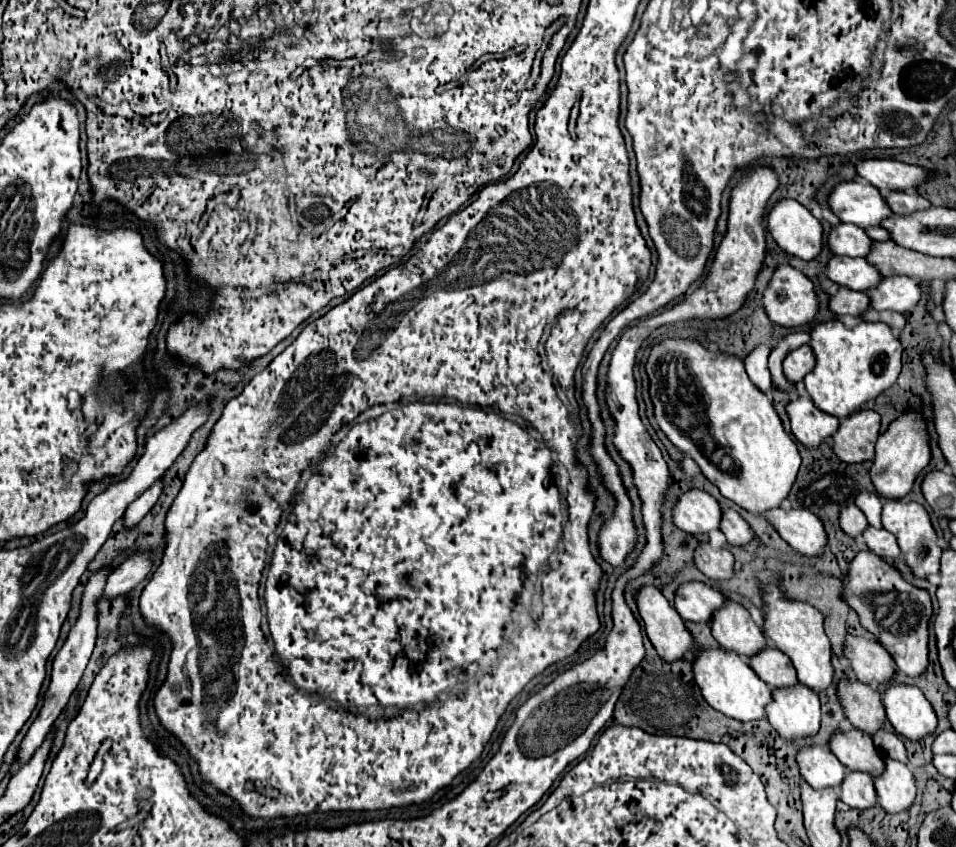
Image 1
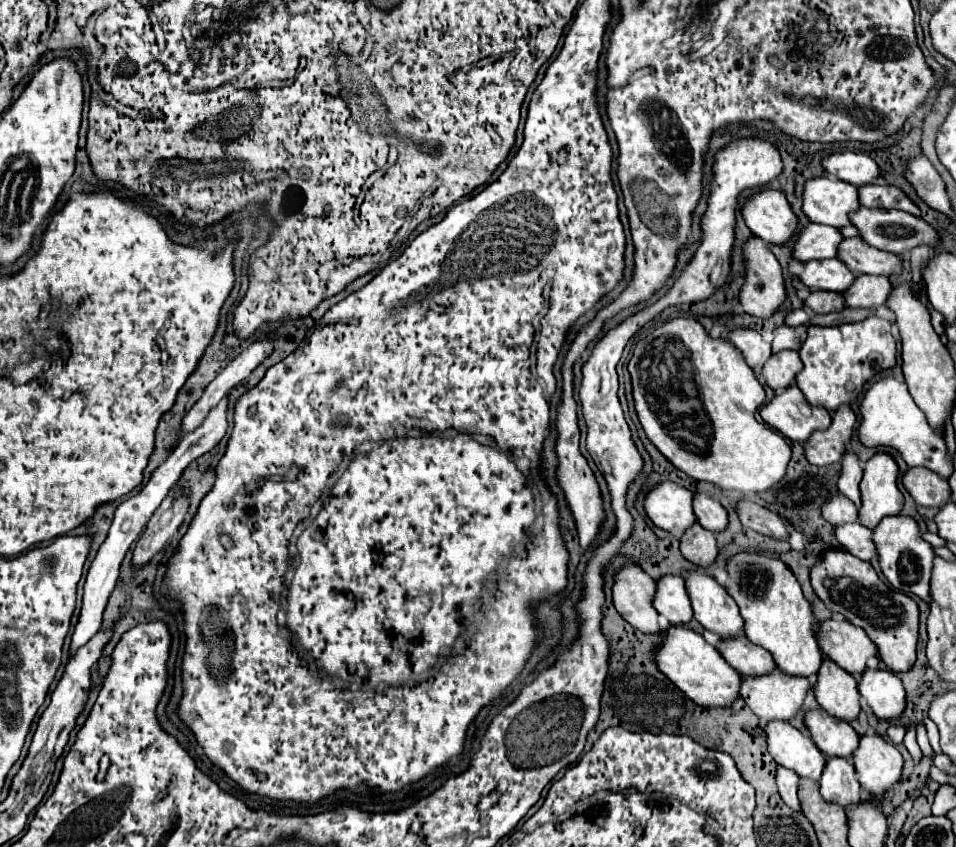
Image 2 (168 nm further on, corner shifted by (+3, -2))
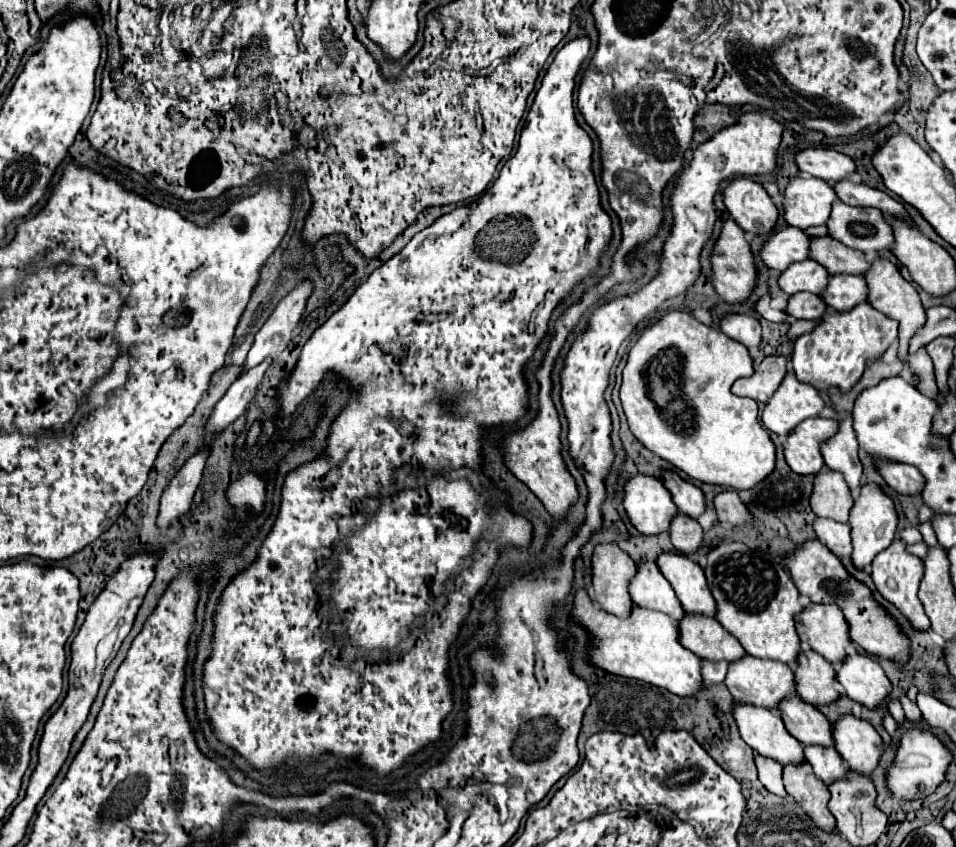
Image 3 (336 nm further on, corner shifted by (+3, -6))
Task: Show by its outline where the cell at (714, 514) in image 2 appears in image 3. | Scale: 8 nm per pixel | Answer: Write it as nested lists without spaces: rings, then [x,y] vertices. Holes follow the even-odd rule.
[[[670,469],[662,471],[660,479],[666,485],[666,489],[670,491],[670,495],[674,497],[674,503],[676,503],[678,511],[682,511],[682,513],[686,513],[694,519],[704,511],[704,493],[696,485],[680,479]]]

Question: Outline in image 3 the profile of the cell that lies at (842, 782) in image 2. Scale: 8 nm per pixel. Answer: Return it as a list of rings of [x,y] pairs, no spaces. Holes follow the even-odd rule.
[[[804,747],[806,761],[814,767],[816,777],[820,777],[824,783],[832,783],[834,779],[840,779],[846,773],[846,767],[842,765],[842,757],[834,747]]]

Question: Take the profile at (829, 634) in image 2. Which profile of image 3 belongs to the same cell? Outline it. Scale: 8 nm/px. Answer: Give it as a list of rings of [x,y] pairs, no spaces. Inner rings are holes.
[[[812,603],[796,615],[796,631],[802,643],[820,653],[832,665],[840,665],[852,645],[848,623],[842,611],[834,605]]]

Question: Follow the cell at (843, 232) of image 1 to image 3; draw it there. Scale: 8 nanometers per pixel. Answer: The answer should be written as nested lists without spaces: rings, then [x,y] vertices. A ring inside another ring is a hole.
[[[786,227],[768,237],[760,249],[760,259],[768,269],[784,271],[790,263],[808,257],[810,237],[798,227]]]

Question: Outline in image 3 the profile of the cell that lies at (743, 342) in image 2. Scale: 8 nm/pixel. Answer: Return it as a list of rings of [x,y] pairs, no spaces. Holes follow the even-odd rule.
[[[728,313],[720,319],[720,329],[724,335],[736,339],[752,353],[760,345],[760,321],[756,317],[742,315],[742,313]]]

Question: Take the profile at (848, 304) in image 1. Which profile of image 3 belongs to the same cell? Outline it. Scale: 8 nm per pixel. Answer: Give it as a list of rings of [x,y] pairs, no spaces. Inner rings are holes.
[[[794,293],[792,297],[788,297],[788,305],[784,311],[794,319],[816,321],[826,313],[826,303],[814,293]]]

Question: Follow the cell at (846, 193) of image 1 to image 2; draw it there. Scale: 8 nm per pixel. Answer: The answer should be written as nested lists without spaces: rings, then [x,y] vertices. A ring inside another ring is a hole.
[[[816,177],[806,181],[802,203],[802,211],[812,223],[846,227],[850,211],[860,205],[858,187],[834,177]]]

